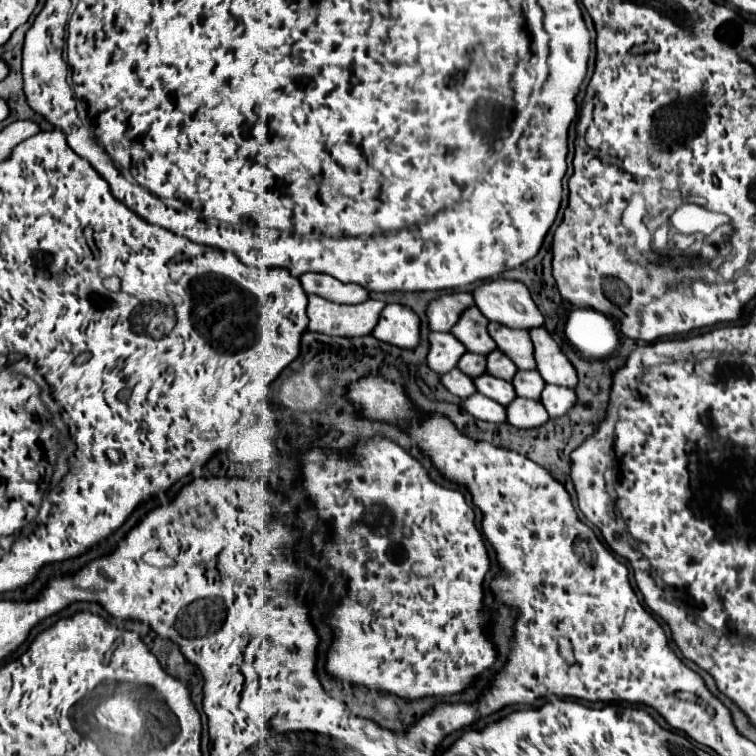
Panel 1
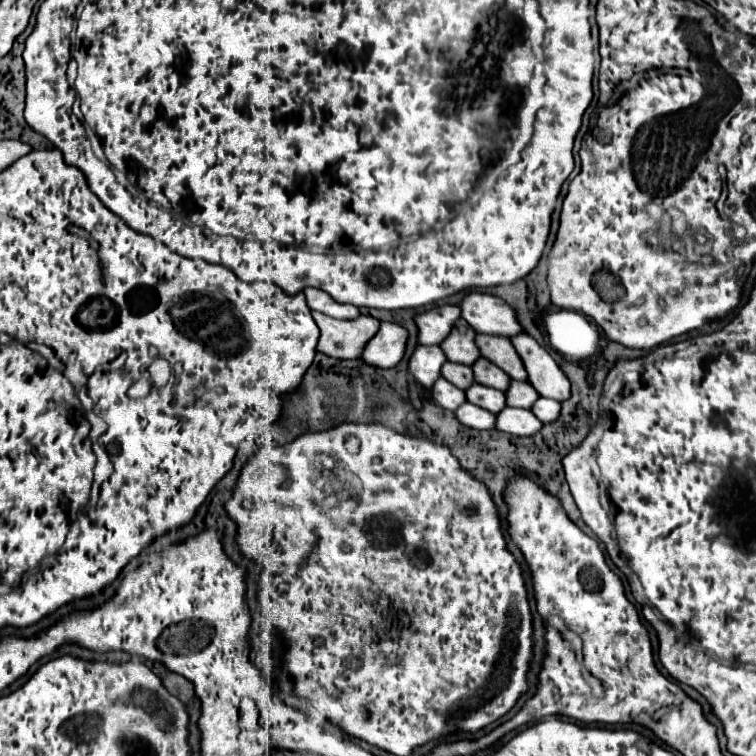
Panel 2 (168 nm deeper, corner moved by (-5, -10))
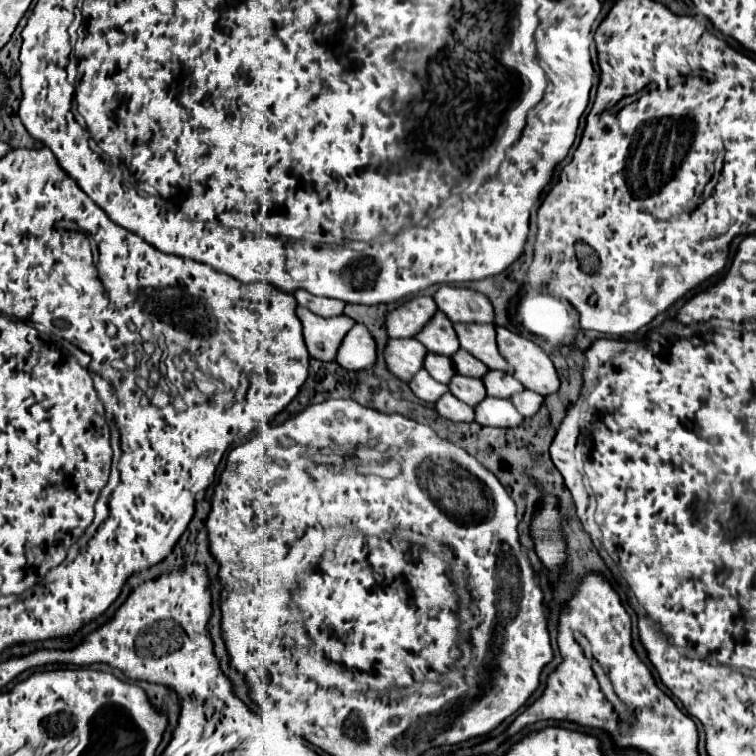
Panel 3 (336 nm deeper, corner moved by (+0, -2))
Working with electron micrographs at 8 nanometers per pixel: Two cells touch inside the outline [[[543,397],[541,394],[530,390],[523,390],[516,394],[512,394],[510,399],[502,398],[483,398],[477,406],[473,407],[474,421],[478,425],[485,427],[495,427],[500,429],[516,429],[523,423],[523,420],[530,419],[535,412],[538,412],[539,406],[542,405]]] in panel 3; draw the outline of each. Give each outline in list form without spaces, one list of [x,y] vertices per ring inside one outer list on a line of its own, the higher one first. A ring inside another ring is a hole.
[[[523,390],[523,392],[512,394],[509,400],[514,404],[518,412],[523,414],[523,418],[530,419],[535,412],[538,412],[539,406],[542,405],[543,397],[541,394],[530,390]]]
[[[483,398],[473,410],[473,422],[485,427],[516,429],[525,420],[509,399]]]

